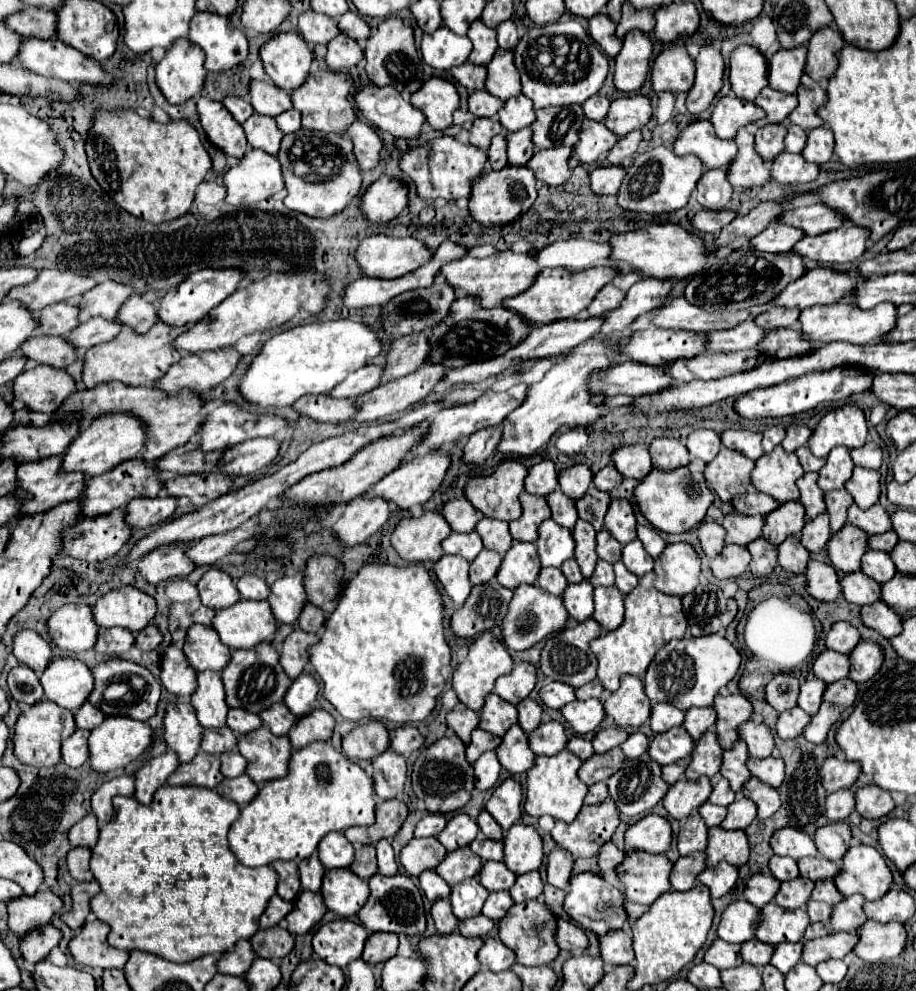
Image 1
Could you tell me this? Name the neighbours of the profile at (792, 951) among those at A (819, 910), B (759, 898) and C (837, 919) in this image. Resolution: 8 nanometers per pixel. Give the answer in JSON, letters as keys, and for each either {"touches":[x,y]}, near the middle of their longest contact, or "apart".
{"A":"apart","B":"apart","C":"apart"}

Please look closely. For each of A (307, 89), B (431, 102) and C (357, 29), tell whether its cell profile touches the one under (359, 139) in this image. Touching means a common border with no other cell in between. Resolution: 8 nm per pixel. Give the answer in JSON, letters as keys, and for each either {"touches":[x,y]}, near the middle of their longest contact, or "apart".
{"A":{"touches":[350,126]},"B":"apart","C":"apart"}

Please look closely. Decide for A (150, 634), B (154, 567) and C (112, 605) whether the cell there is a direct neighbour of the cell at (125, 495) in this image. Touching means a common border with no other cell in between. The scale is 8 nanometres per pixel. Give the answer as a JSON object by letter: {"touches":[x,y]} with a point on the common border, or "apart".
{"A":"apart","B":"apart","C":"apart"}

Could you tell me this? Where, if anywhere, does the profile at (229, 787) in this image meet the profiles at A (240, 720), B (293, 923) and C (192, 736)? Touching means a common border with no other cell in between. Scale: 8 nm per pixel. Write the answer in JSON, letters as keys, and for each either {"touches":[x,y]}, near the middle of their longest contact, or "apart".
{"A":"apart","B":"apart","C":"apart"}

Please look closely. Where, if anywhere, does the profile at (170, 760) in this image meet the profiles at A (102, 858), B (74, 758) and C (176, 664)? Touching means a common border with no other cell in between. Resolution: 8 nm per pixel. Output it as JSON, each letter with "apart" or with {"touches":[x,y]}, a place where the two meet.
{"A":{"touches":[152,798]},"B":"apart","C":"apart"}

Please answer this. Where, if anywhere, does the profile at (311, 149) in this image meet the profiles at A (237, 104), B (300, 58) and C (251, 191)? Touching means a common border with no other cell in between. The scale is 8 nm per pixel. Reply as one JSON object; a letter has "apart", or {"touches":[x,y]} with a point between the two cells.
{"A":"apart","B":"apart","C":{"touches":[281,171]}}

